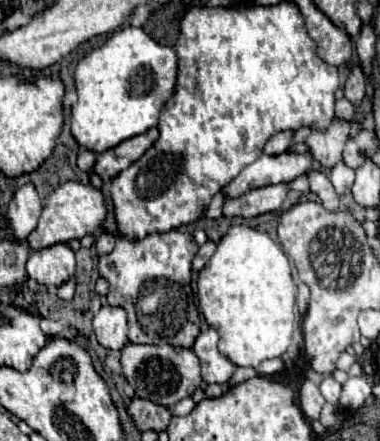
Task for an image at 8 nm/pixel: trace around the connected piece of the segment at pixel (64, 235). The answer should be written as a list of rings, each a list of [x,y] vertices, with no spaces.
[[[66,182],[62,186],[58,186],[46,200],[42,216],[40,216],[40,224],[38,228],[28,236],[28,244],[32,250],[40,250],[40,248],[48,248],[60,242],[68,242],[72,238],[84,238],[86,232],[94,234],[98,226],[104,224],[106,220],[106,198],[102,194],[100,188],[88,184],[80,184],[80,182]]]

